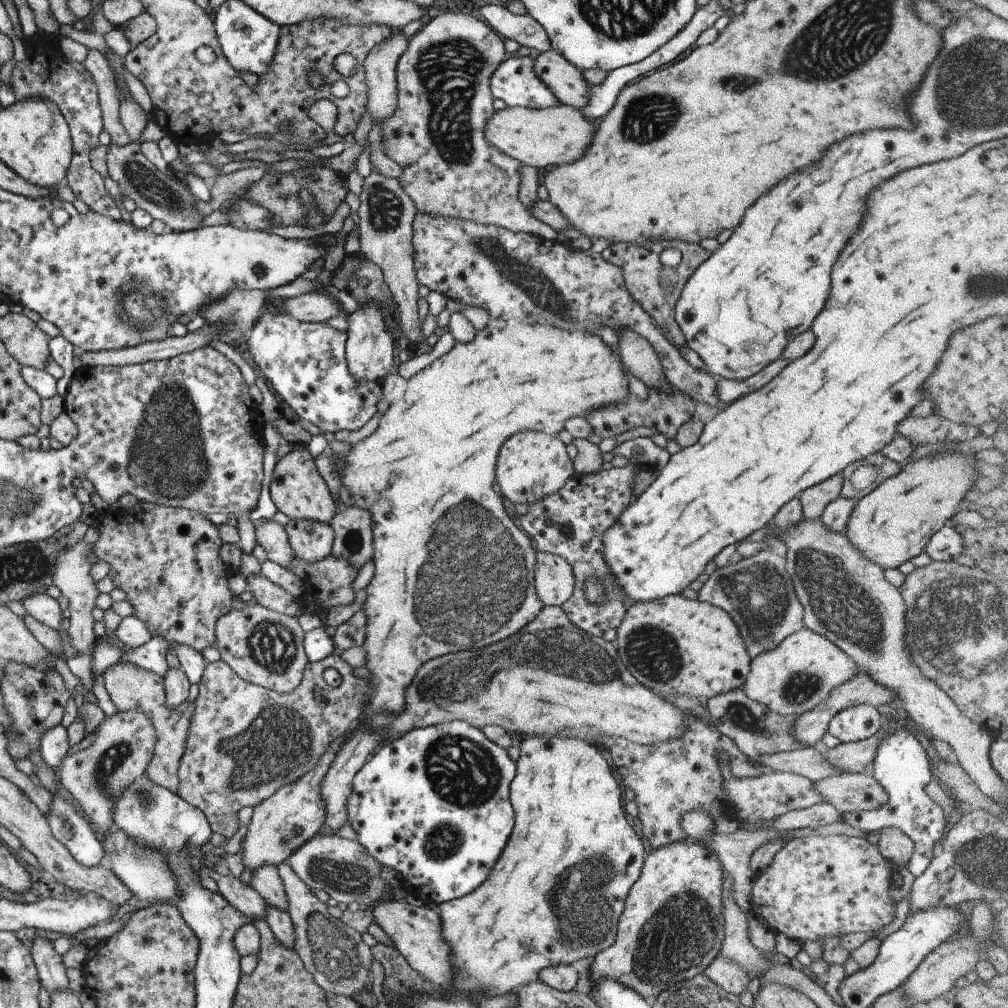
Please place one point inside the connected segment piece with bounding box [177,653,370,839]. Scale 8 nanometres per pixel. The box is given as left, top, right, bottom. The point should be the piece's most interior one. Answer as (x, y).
(245, 741)

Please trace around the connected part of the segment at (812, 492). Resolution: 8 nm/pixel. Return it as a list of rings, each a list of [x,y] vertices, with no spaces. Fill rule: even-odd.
[[[838,473],[801,492],[798,497],[803,508],[803,518],[810,521],[821,518],[826,505],[841,496],[843,482],[843,474]]]

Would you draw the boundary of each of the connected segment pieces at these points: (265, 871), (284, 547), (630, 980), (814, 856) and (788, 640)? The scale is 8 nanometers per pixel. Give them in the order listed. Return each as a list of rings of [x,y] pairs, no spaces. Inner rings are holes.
[[[266,864],[266,866],[261,866],[254,870],[251,886],[264,898],[267,906],[282,908],[282,910],[288,909],[289,902],[284,882],[282,882],[276,866]]]
[[[273,518],[260,519],[254,523],[256,542],[266,550],[268,559],[285,569],[290,566],[295,552],[291,549],[286,528]]]
[[[689,839],[652,850],[646,855],[640,878],[626,897],[614,944],[594,957],[589,969],[592,982],[606,978],[616,980],[618,984],[641,994],[653,1006],[656,997],[667,987],[704,973],[706,967],[719,956],[725,937],[722,882],[724,868],[721,860],[717,854],[706,850],[702,842]]]
[[[811,832],[807,836],[798,836],[794,839],[790,839],[774,856],[772,864],[757,875],[753,879],[752,885],[752,904],[751,912],[766,921],[769,929],[775,934],[782,932],[786,934],[788,938],[804,942],[805,940],[824,940],[828,936],[836,936],[837,938],[852,934],[852,932],[878,932],[882,928],[886,928],[892,920],[895,918],[897,912],[897,904],[892,900],[890,896],[890,883],[892,878],[892,868],[890,868],[890,861],[886,860],[876,846],[872,846],[864,837],[850,837],[847,835],[829,835],[822,837]]]
[[[802,627],[784,638],[774,650],[751,659],[750,674],[741,689],[750,698],[780,716],[800,716],[824,702],[836,686],[854,678],[856,663],[828,638]]]

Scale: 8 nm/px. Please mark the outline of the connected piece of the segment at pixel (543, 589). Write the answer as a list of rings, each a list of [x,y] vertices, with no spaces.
[[[536,553],[535,588],[544,605],[563,605],[574,592],[572,566],[561,556]]]

